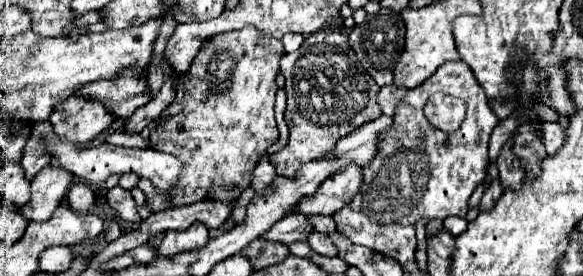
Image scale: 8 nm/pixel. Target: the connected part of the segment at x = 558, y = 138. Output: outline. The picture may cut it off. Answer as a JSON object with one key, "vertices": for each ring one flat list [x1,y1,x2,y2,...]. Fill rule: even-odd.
{"vertices":[[546,122,540,126,542,130,542,142,548,154,556,154,560,146,564,146,564,128,556,122]]}

